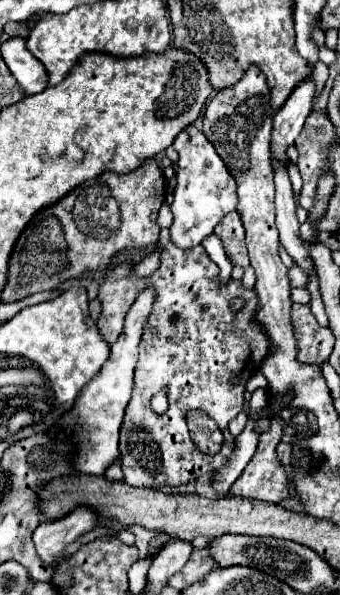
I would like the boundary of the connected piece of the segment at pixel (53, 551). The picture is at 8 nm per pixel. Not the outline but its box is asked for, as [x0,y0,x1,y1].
[33,510,97,564]

